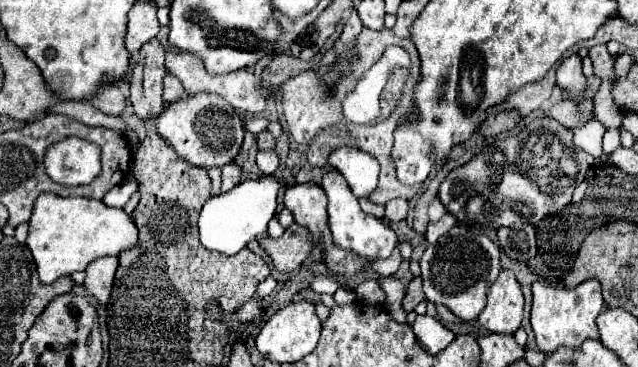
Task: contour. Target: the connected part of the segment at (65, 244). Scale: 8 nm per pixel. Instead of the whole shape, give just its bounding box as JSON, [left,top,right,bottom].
[26,192,138,284]

